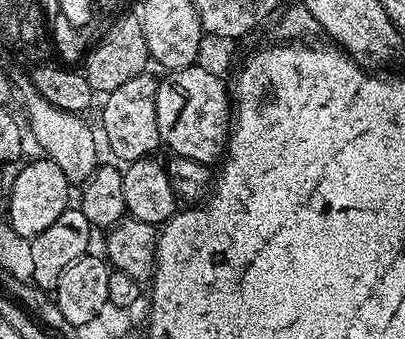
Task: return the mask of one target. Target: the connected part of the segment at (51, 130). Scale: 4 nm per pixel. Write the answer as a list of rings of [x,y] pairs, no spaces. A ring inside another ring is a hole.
[[[31,83],[25,84],[26,86],[23,89],[23,107],[27,111],[27,125],[26,128],[29,130],[31,128],[31,133],[33,136],[35,136],[35,141],[37,144],[40,145],[41,148],[44,149],[46,156],[53,162],[57,163],[57,167],[61,167],[61,171],[65,171],[65,179],[72,187],[81,187],[85,184],[85,182],[90,179],[93,174],[95,174],[95,170],[99,168],[101,164],[101,158],[99,158],[99,145],[97,142],[95,142],[95,133],[93,130],[90,129],[89,126],[86,125],[85,122],[83,122],[84,118],[80,116],[78,113],[70,113],[69,111],[65,111],[61,107],[55,107],[53,103],[49,103],[49,99],[45,99],[42,94],[38,92],[38,90],[35,89],[35,86]]]

